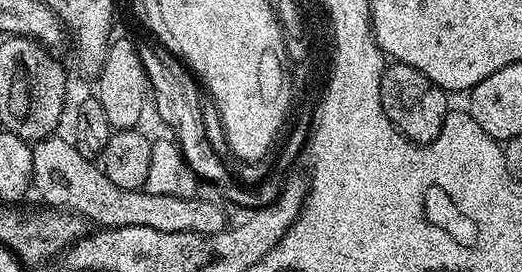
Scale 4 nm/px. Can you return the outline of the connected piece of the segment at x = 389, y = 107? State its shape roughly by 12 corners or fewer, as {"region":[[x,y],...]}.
{"region":[[386,66],[383,113],[412,143],[430,143],[451,110],[419,69]]}

